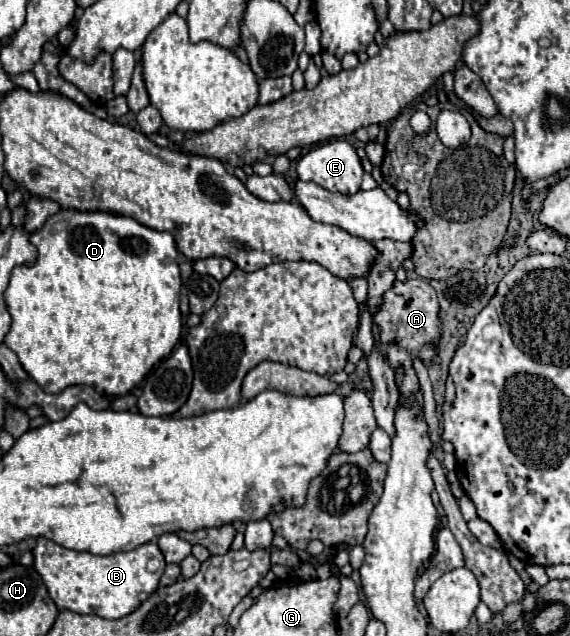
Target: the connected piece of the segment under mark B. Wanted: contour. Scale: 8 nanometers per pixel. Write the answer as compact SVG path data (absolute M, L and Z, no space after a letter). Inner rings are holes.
M36 538L36 546L32 548L32 554L34 554L34 568L42 576L48 596L54 600L54 604L60 610L70 610L70 612L78 612L78 614L96 614L102 618L122 618L122 616L130 614L134 608L138 608L138 604L142 604L146 598L150 598L150 594L158 588L160 576L166 568L164 556L154 542L142 544L130 552L94 556L90 552L68 550L48 538Z

